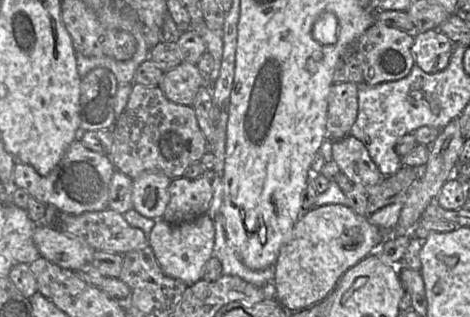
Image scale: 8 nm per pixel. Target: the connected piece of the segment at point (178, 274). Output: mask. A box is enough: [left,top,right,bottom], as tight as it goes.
[148,214,215,286]

